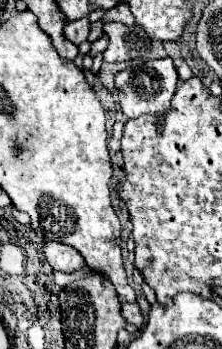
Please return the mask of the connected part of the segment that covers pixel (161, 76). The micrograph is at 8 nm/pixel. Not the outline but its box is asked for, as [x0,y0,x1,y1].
[114,57,178,119]

